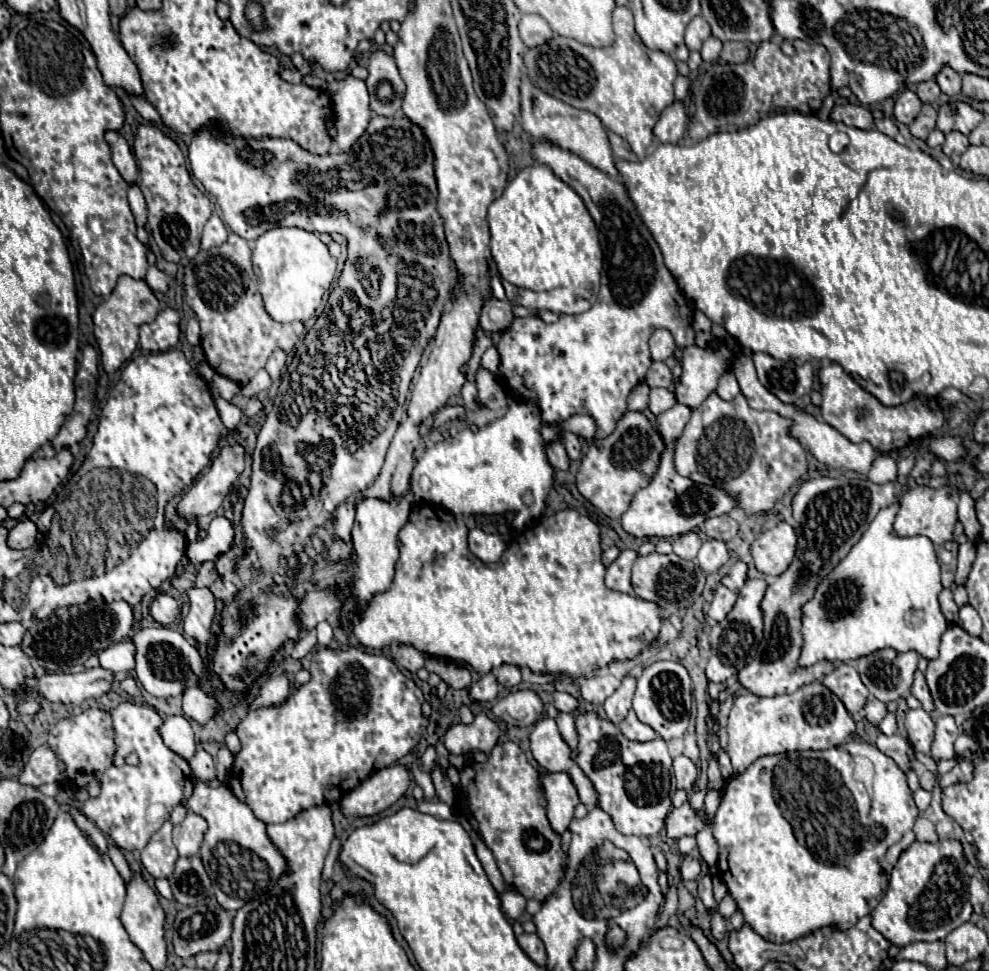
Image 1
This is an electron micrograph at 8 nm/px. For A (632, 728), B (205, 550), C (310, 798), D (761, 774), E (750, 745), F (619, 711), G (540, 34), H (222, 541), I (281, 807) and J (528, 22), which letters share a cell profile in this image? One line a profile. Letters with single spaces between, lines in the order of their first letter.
A
B H
C I
D
E
F
G J

